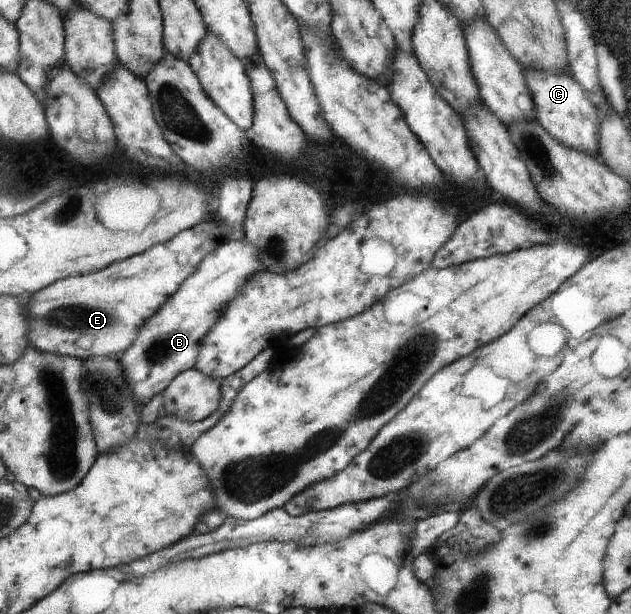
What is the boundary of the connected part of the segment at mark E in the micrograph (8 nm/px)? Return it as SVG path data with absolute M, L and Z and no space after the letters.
M216 216L209 217L195 227L180 233L168 244L157 244L147 252L130 257L128 260L112 263L100 272L71 276L62 279L47 289L34 294L28 309L32 321L33 346L43 352L62 356L73 356L86 362L92 357L120 357L131 349L145 325L155 317L164 305L181 289L181 286L200 268L201 262L223 244L234 237L234 231Z

